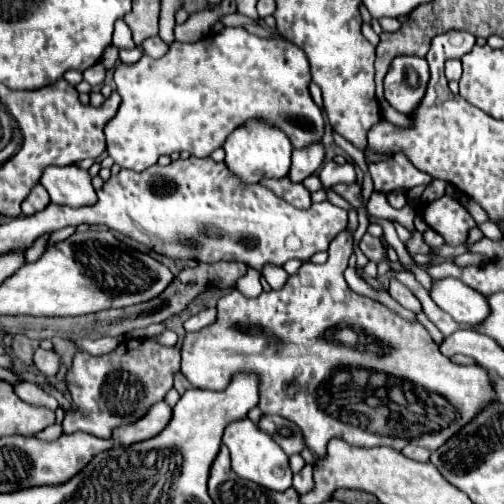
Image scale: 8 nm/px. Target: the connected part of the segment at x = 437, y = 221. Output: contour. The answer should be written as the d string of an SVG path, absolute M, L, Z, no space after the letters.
M442 196L430 204L422 204L418 212L424 222L436 230L450 246L462 246L468 238L468 232L476 226L468 210L452 196Z

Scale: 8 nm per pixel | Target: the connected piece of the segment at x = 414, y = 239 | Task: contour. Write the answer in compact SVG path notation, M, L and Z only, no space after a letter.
M414 230L412 236L410 236L410 240L406 242L406 250L410 250L410 254L418 254L418 252L420 254L428 254L432 248L426 246L424 240L422 240L422 234L418 230Z

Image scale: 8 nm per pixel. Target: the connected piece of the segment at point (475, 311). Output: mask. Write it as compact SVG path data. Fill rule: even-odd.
M454 278L436 280L430 296L456 322L468 324L472 328L476 328L490 314L486 296L482 296L480 292L472 290L470 286L462 284L460 280L454 280Z

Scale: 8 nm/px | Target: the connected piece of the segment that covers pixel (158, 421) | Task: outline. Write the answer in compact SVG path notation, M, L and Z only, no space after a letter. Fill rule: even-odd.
M158 402L138 422L118 428L112 438L122 446L130 446L130 444L154 438L158 436L158 432L162 432L162 428L166 428L166 424L170 422L170 416L172 416L172 406L168 406L166 402Z

